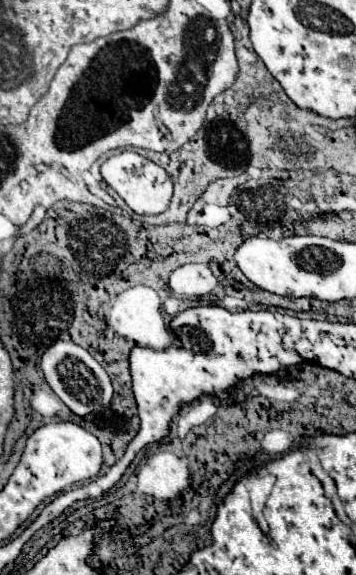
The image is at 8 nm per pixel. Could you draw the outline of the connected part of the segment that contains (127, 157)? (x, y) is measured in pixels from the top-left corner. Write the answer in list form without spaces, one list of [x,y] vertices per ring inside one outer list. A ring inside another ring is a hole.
[[[121,151],[113,157],[109,157],[101,165],[101,175],[103,175],[105,183],[111,185],[123,197],[123,201],[139,215],[163,213],[173,195],[173,183],[171,183],[171,177],[167,175],[167,171],[135,151]]]

